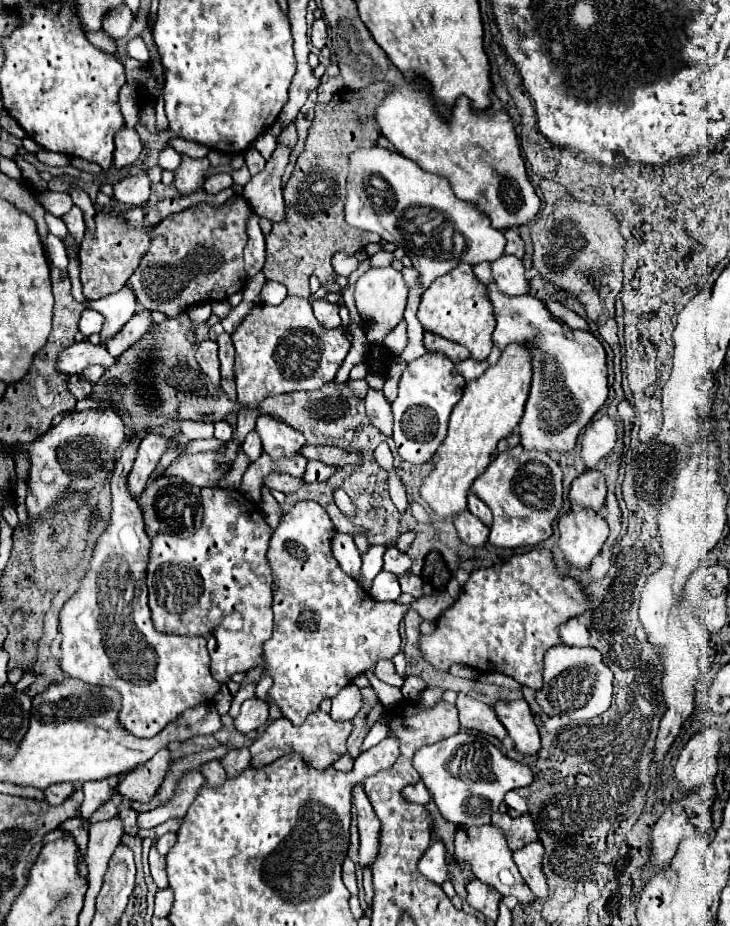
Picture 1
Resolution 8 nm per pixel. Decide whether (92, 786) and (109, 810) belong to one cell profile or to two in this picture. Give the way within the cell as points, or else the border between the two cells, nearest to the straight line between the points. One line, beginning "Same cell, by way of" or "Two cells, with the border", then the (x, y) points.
Two cells, with the border (89, 821), (91, 815), (101, 805), (109, 801), (115, 791)

